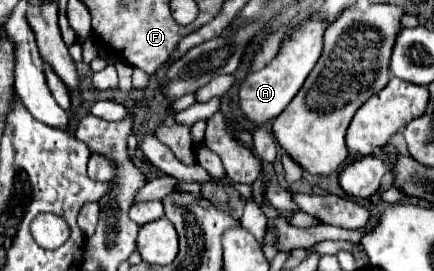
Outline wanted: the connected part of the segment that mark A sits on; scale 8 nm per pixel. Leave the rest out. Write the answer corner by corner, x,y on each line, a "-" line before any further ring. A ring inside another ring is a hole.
306,21
300,27
300,31
288,43
284,43
284,47
278,51
278,55
272,59
270,65
266,65
258,73
248,75
240,83
240,109
246,115
246,119
250,119
254,125
266,125
286,109
286,105
302,87
308,73
314,69
322,53
322,39
324,39
324,23

